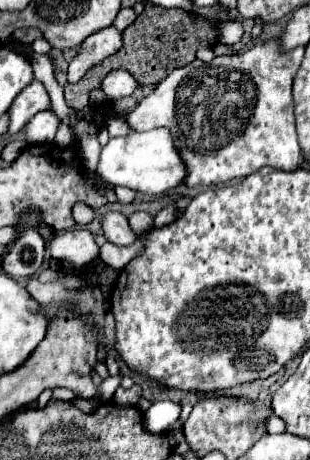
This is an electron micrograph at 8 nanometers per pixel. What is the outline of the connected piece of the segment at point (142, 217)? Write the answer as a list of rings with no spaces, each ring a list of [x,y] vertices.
[[[135,212],[135,214],[129,216],[129,224],[131,224],[133,232],[135,232],[137,236],[141,236],[141,234],[147,234],[147,232],[151,230],[151,226],[153,226],[153,216],[147,214],[147,212]]]

